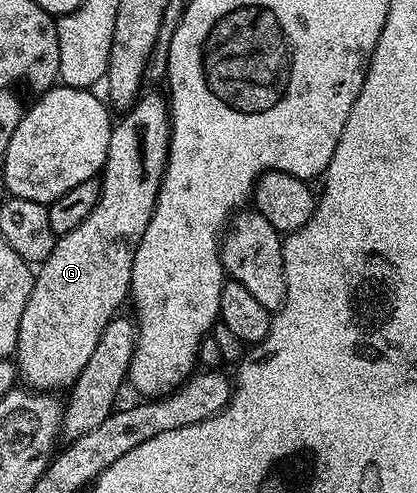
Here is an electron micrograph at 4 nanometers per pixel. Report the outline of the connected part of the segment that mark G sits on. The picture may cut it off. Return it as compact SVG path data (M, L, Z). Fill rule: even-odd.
M143 94L141 98L134 103L123 114L123 119L113 124L110 140L108 141L108 157L106 164L102 166L100 172L100 197L96 201L96 205L92 209L92 213L88 213L88 217L84 217L84 221L80 221L76 225L76 229L72 229L72 233L57 236L52 253L48 253L48 257L37 268L34 284L32 285L32 293L28 297L28 305L24 305L24 317L20 317L20 329L18 330L18 349L16 352L16 366L21 382L27 388L33 389L38 393L58 393L63 389L69 389L74 386L78 380L78 374L84 369L84 365L88 365L88 357L92 357L92 352L96 350L96 341L100 341L100 333L104 333L104 325L108 325L108 321L112 321L115 315L119 314L122 302L127 302L130 294L130 282L132 281L132 261L136 257L136 249L140 245L140 237L144 237L144 229L148 229L148 221L152 221L152 213L156 205L156 197L158 196L158 186L162 180L162 173L166 168L166 150L170 148L170 108L168 99L165 94L147 95Z

